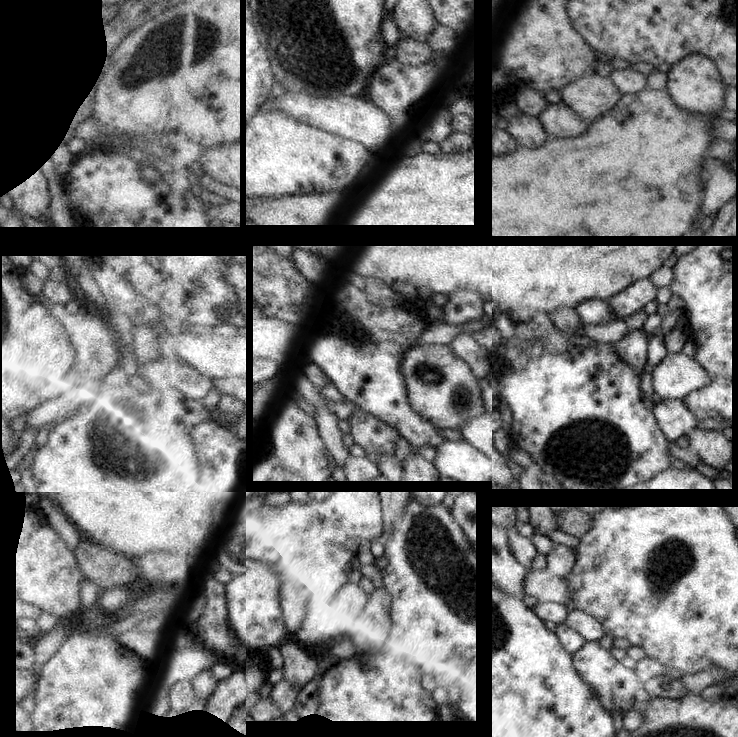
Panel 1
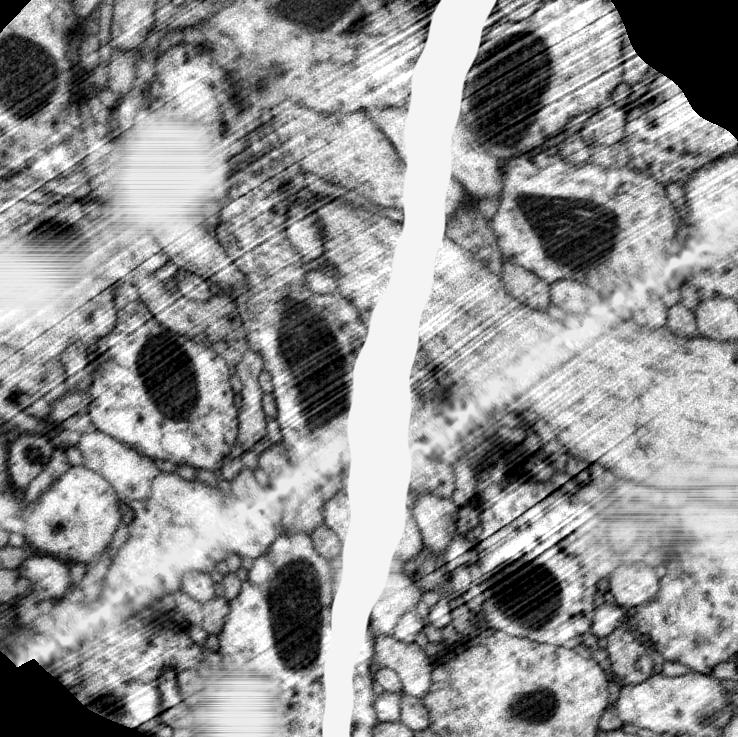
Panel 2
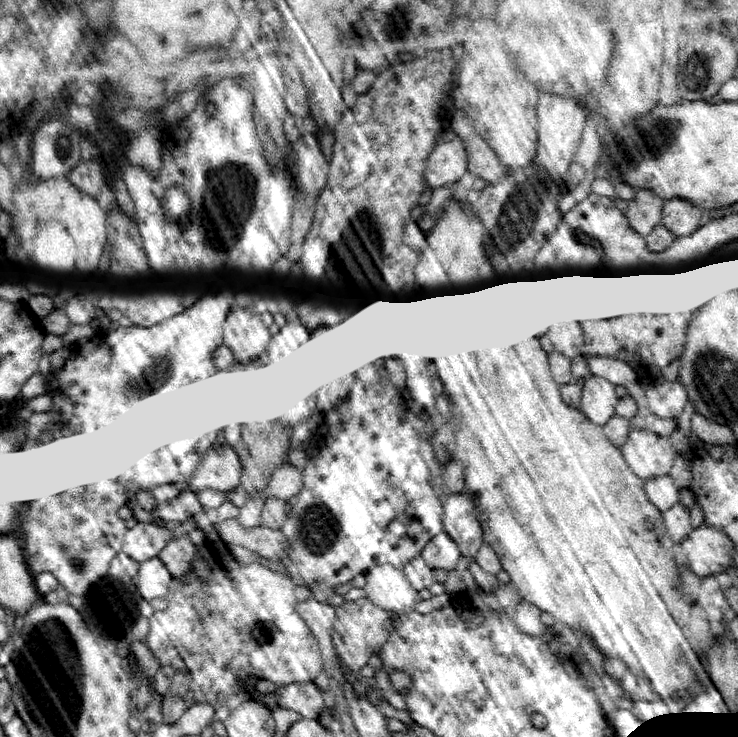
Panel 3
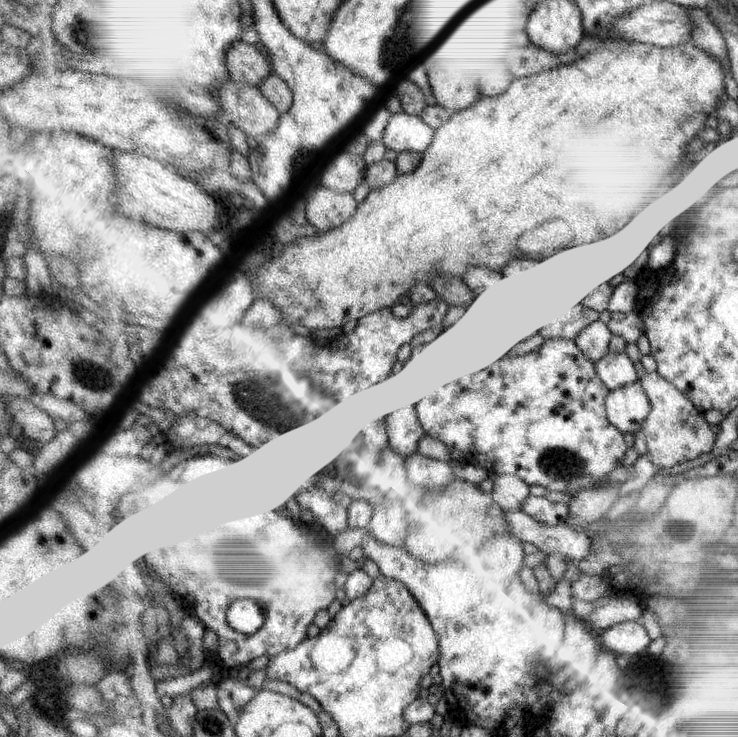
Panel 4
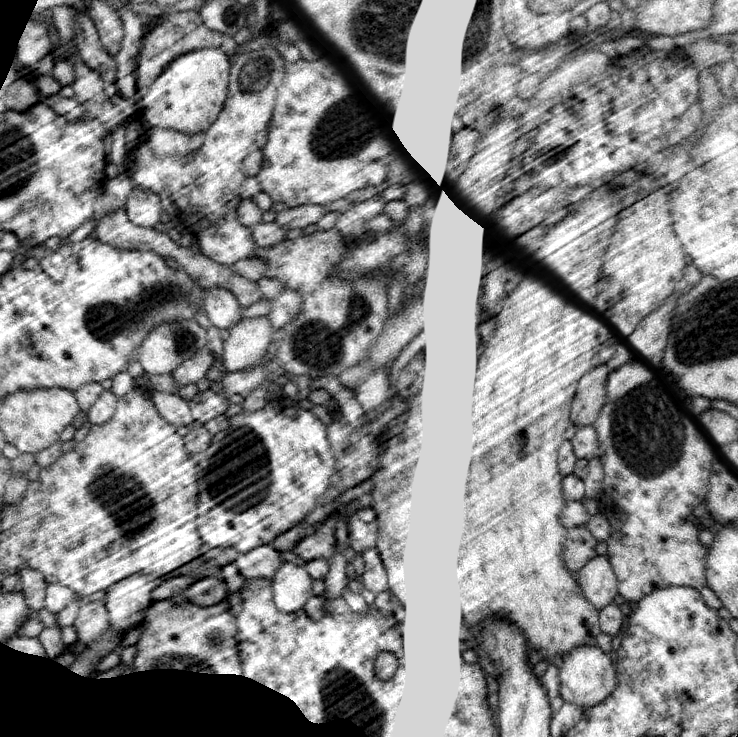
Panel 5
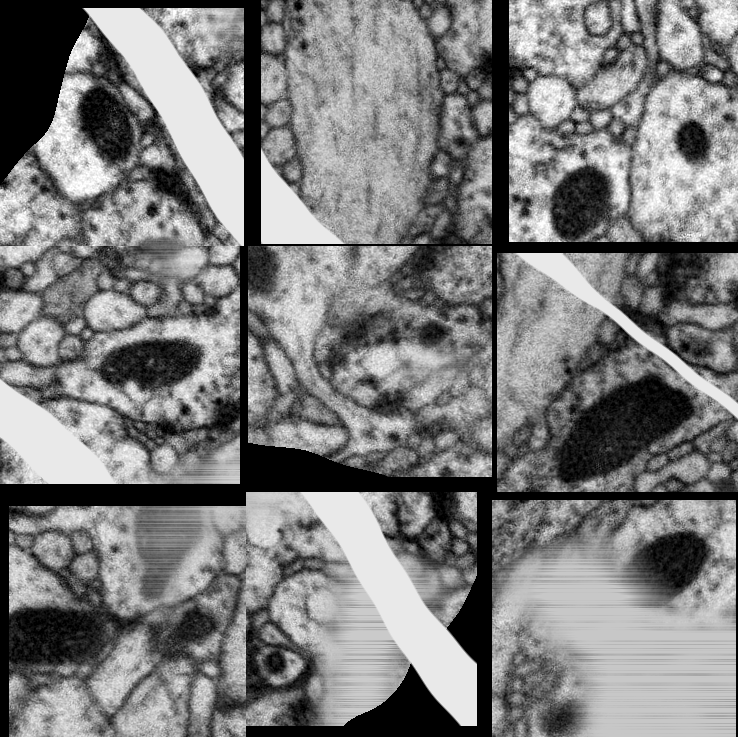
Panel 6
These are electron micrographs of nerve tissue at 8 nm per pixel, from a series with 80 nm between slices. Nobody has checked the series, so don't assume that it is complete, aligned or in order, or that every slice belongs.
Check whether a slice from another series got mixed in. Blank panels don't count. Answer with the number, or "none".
none

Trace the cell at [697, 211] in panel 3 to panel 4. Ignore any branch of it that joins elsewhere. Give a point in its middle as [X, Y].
[249, 66]

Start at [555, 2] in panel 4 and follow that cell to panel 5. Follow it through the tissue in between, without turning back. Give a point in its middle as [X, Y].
[586, 677]

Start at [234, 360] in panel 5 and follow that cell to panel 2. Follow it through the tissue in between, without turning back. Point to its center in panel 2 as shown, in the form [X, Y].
[344, 516]

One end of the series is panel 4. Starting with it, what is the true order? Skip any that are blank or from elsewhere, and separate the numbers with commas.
4, 3, 6, 2, 1, 5

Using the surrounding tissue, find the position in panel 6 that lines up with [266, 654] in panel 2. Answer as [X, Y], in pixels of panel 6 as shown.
[206, 381]

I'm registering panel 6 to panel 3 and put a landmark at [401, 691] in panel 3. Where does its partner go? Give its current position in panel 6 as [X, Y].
[603, 13]

